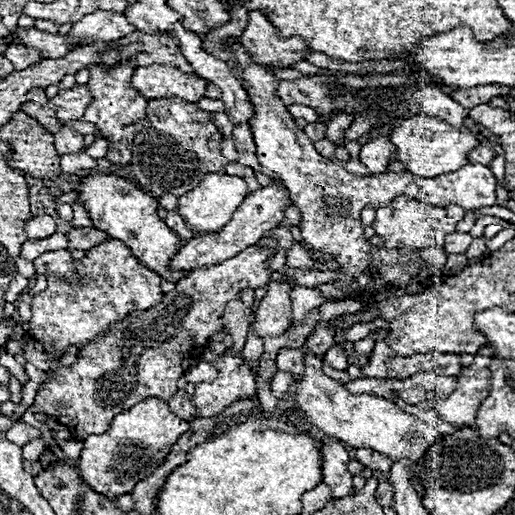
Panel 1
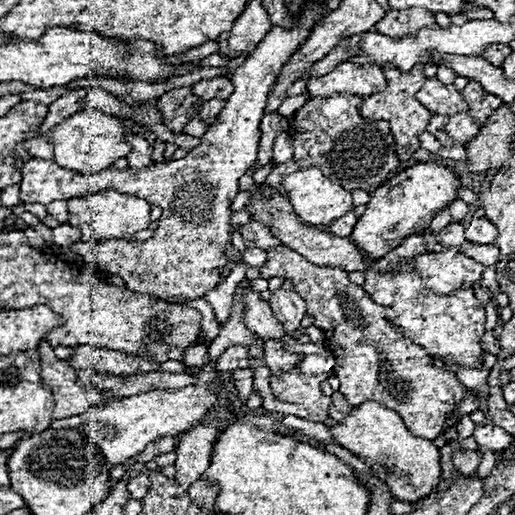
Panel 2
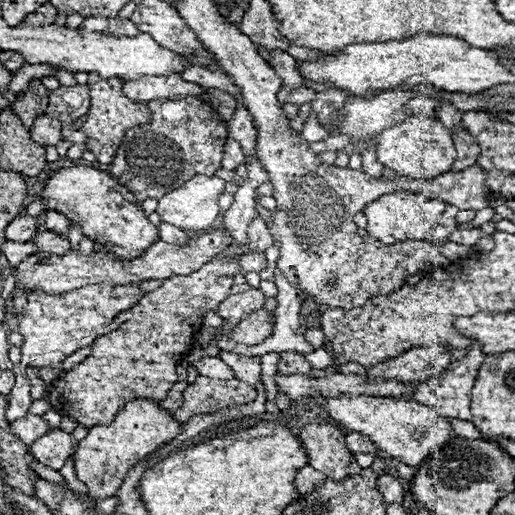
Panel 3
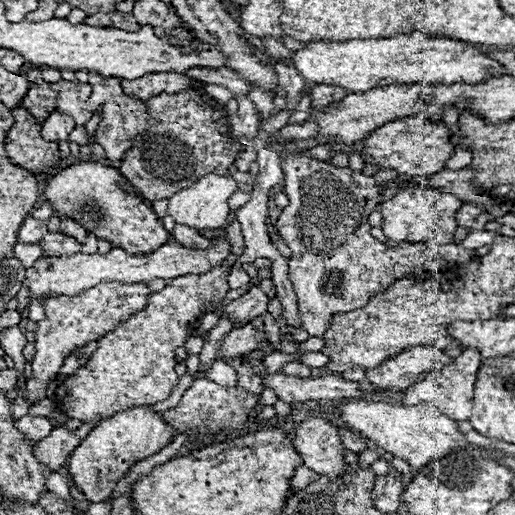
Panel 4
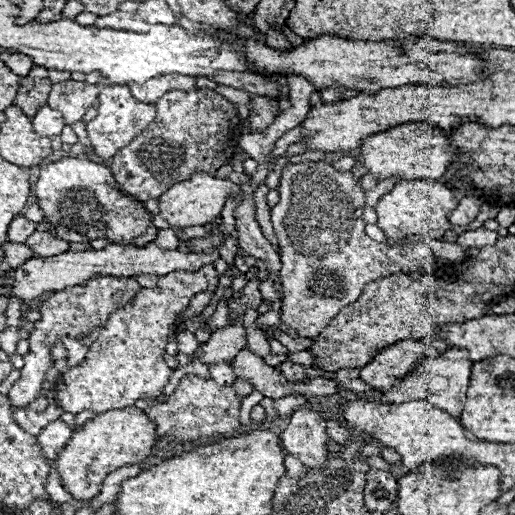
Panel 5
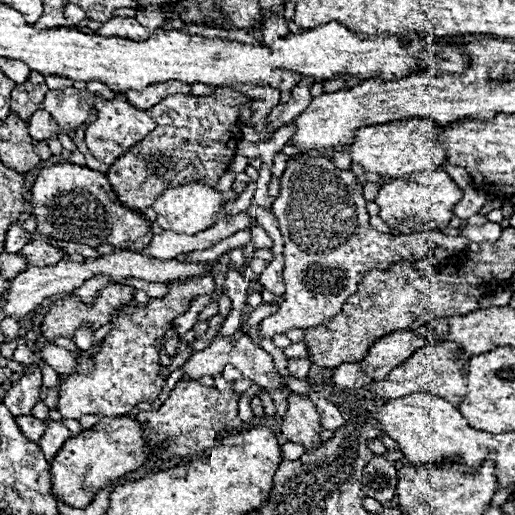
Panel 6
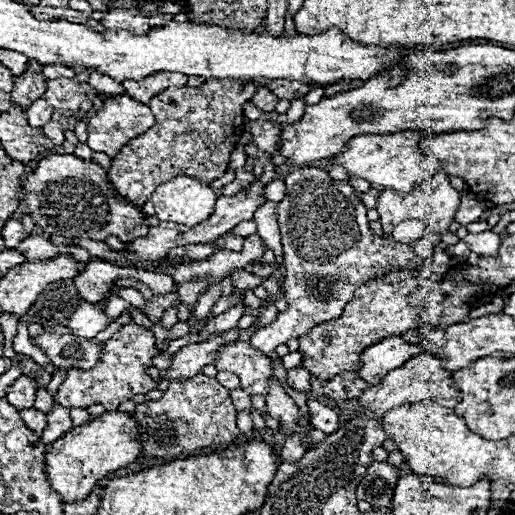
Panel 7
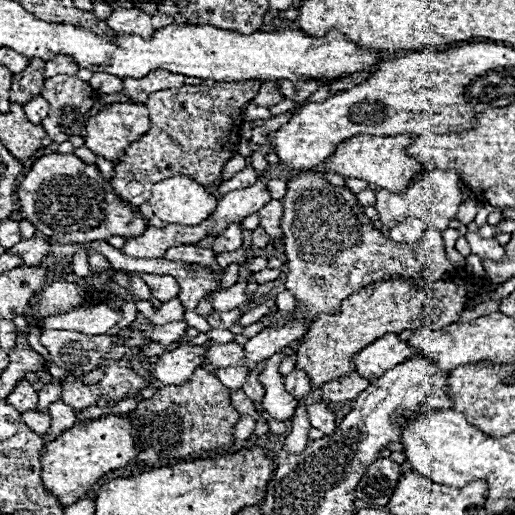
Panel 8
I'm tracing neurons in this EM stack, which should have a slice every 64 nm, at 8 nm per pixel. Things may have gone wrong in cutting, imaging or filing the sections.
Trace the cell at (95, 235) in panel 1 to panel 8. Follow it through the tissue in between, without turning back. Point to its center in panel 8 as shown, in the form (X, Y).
(34, 251)

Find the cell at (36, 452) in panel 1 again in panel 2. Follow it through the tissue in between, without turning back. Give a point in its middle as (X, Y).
(487, 457)

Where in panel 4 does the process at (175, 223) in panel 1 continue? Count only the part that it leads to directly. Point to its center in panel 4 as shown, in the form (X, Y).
(185, 235)

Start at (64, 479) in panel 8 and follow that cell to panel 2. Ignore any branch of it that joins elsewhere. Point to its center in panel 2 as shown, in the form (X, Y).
(410, 466)

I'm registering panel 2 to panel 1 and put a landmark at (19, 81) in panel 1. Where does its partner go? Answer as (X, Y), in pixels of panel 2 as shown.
(493, 78)

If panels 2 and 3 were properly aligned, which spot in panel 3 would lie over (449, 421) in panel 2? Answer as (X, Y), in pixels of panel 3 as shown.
(68, 415)

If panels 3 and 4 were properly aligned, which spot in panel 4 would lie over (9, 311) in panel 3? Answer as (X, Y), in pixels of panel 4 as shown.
(23, 311)

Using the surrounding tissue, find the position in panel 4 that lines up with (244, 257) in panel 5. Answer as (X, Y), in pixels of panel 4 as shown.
(251, 259)

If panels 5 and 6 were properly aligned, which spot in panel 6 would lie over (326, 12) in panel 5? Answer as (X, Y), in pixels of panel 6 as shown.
(327, 4)

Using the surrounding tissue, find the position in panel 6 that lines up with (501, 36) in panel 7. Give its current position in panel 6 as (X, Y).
(502, 28)

